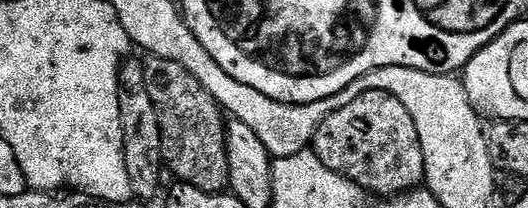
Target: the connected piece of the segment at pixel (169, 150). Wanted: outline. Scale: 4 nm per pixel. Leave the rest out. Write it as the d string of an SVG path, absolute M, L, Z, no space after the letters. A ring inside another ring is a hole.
M150 58L144 64L144 86L148 86L148 98L156 106L156 118L160 122L162 158L167 169L178 175L179 181L196 186L205 192L222 192L229 185L228 154L226 153L226 120L222 107L214 101L212 94L176 62Z

